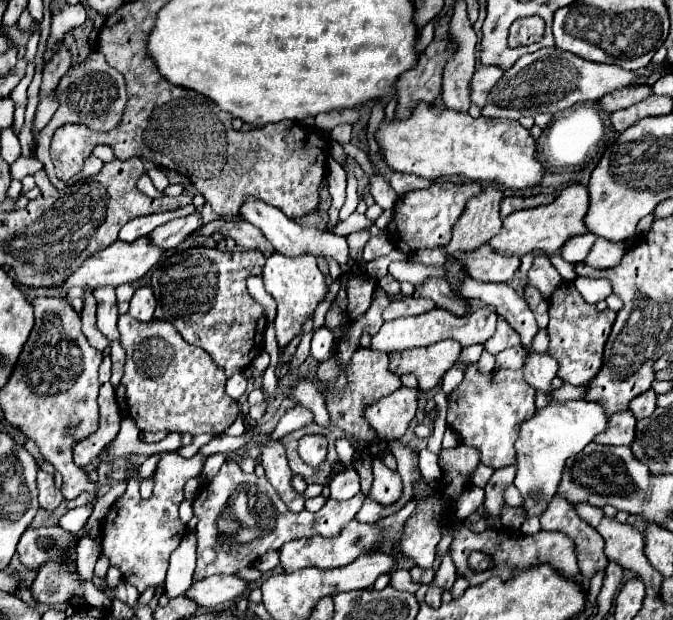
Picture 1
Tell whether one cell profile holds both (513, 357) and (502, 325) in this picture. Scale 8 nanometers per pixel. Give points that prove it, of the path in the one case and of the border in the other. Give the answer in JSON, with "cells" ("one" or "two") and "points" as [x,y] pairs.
{"cells":"two","points":[[496,356],[501,351],[504,351],[512,347],[521,346]]}

